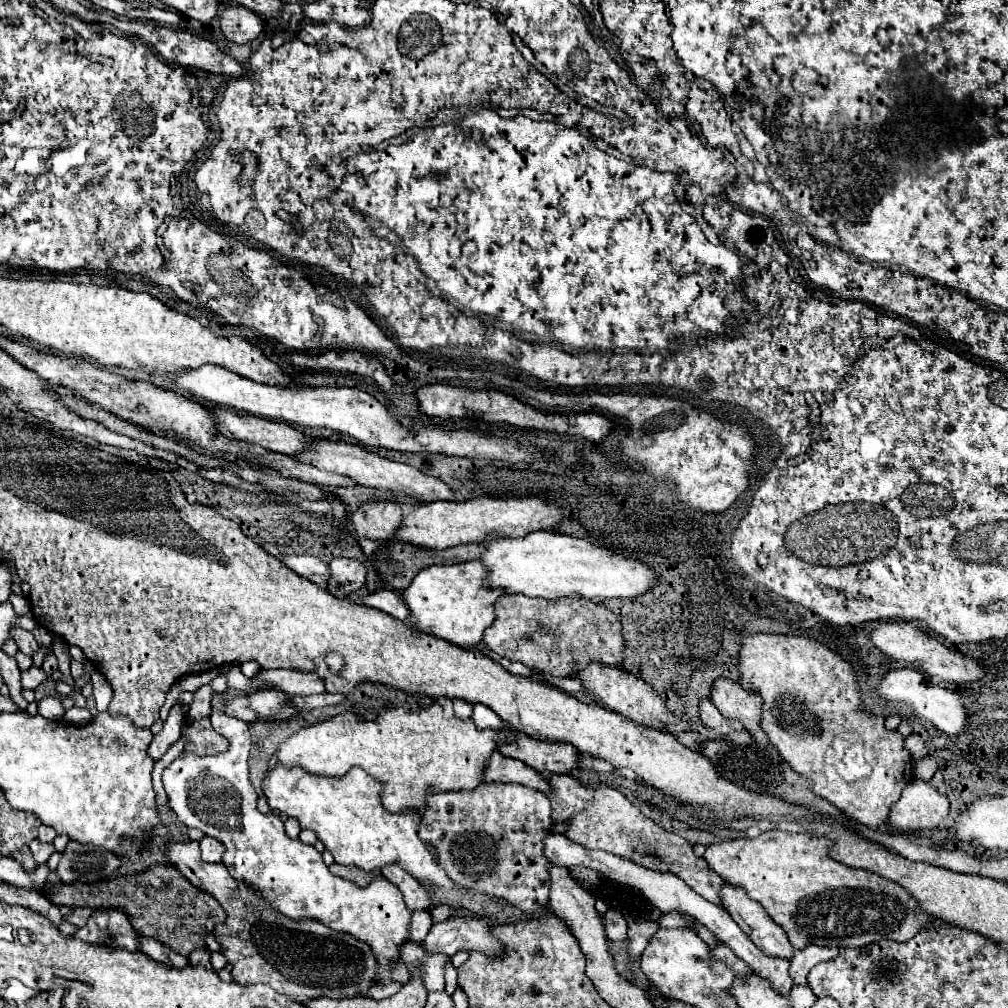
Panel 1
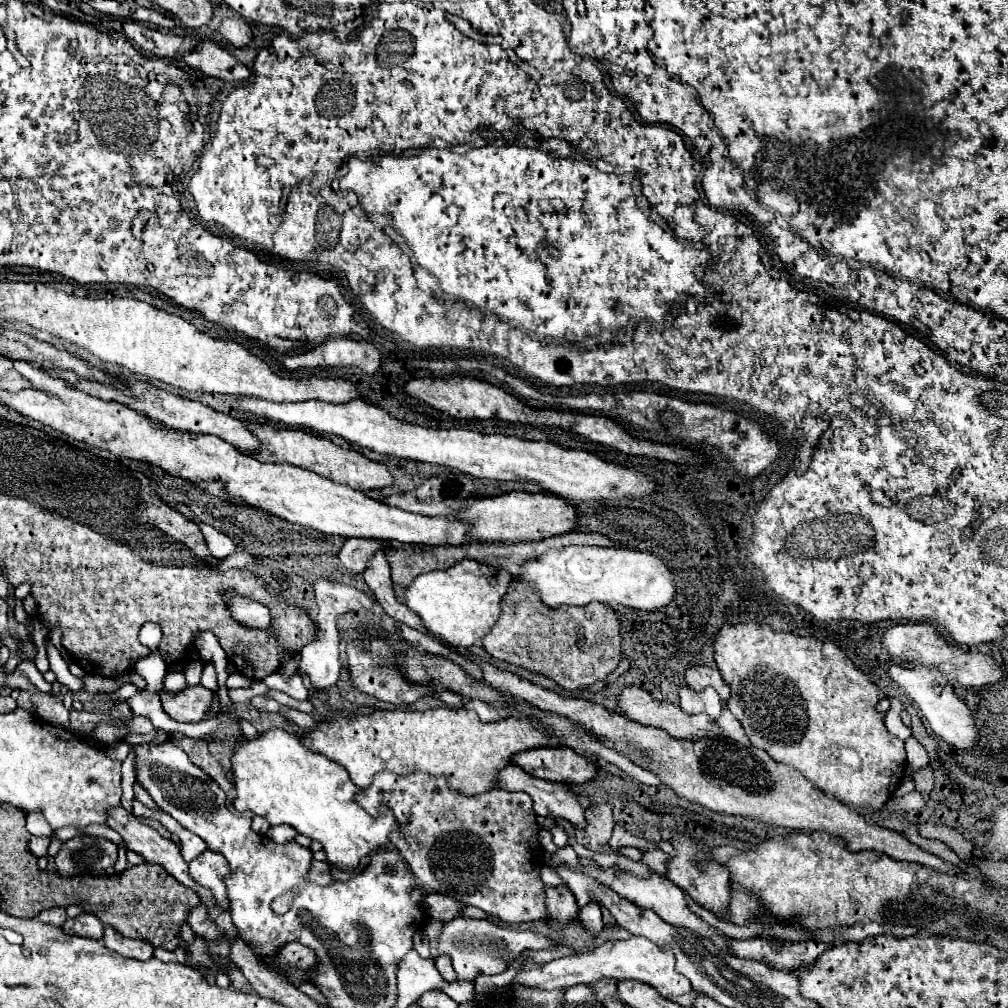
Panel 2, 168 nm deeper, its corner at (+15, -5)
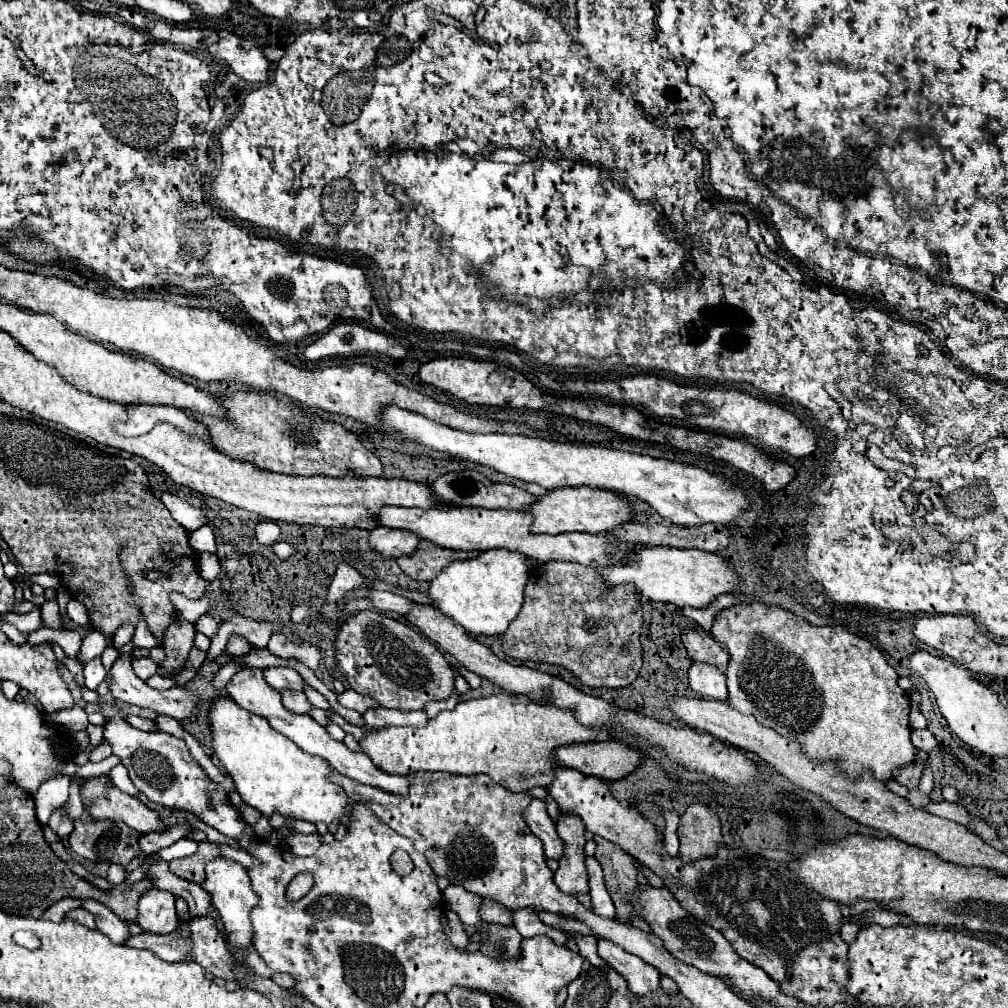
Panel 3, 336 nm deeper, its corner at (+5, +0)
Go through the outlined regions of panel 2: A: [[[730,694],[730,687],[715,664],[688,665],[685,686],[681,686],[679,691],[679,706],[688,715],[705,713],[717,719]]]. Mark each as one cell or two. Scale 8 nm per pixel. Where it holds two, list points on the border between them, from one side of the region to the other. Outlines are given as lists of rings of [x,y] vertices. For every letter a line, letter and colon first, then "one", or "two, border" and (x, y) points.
A: two, border (685, 685), (695, 690), (710, 686), (723, 704)

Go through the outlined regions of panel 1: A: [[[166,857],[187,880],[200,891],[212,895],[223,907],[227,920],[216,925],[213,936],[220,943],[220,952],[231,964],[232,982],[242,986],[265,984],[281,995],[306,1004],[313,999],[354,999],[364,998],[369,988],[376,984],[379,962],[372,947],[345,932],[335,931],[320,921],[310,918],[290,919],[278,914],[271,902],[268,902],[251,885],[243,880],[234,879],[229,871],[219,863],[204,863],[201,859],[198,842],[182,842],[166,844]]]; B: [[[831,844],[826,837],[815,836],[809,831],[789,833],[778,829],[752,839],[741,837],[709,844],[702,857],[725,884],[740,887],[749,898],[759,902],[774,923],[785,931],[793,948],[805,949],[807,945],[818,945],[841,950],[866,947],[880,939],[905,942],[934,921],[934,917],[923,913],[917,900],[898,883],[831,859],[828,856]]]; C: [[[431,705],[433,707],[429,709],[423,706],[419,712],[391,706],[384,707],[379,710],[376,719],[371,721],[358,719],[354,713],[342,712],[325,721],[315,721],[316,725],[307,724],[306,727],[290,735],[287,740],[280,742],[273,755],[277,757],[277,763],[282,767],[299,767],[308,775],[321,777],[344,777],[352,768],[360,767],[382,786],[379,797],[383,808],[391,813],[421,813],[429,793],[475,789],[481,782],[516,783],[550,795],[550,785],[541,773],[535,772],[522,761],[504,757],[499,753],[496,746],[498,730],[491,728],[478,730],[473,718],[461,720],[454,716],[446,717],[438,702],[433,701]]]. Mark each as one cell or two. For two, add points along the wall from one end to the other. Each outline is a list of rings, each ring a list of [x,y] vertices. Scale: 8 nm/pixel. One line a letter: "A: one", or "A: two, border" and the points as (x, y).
A: one
B: one
C: two, border (496, 750), (489, 756), (482, 769), (482, 781)

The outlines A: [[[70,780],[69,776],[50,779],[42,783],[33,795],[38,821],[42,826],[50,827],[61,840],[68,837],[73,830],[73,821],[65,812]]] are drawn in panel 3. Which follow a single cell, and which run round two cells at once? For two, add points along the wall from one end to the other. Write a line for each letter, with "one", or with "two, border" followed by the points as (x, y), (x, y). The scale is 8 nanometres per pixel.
A: two, border (64, 806), (59, 806), (49, 816), (47, 825)

